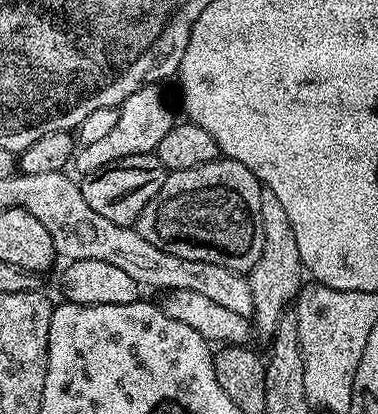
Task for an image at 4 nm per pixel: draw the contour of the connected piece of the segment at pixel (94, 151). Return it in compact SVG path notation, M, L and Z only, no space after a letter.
M143 86L125 100L118 108L116 126L112 126L109 134L91 144L82 144L74 153L72 168L78 171L79 177L92 174L92 170L100 170L100 166L108 166L108 162L116 162L116 158L132 158L133 156L151 155L176 123L174 112L166 101L166 96L158 86Z

